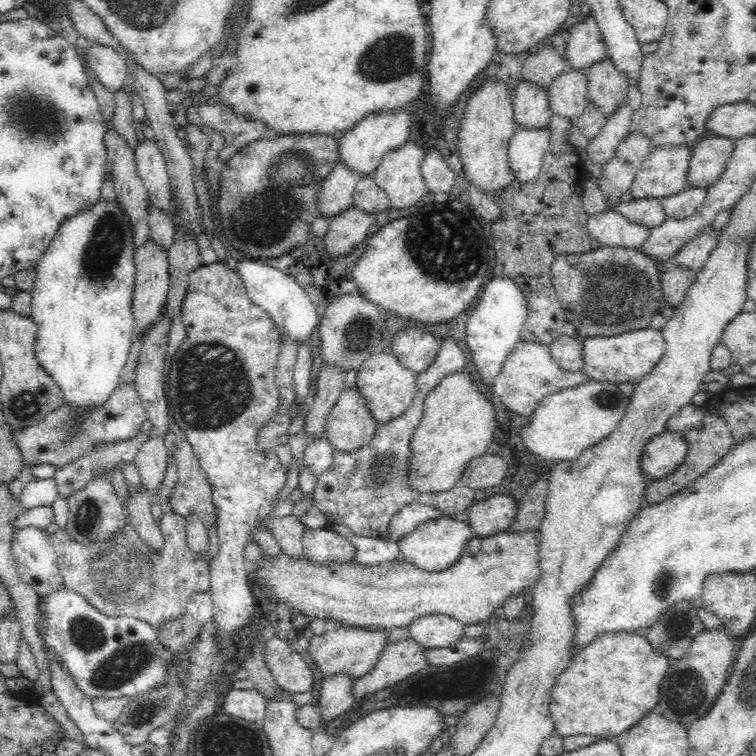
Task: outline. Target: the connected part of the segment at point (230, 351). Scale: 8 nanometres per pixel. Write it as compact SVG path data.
M221 260L213 263L202 263L190 273L188 290L181 304L180 315L183 323L186 325L187 333L179 349L176 351L175 357L172 358L172 362L167 366L166 393L167 400L170 401L170 414L172 414L173 422L178 424L184 439L191 444L192 450L199 460L203 471L206 473L208 482L212 487L211 495L216 509L213 529L217 534L219 551L213 554L209 563L209 578L211 583L209 592L214 602L215 614L212 621L213 627L217 630L219 642L221 642L223 651L225 651L227 645L230 643L230 636L235 635L238 629L242 629L242 627L246 626L246 623L252 620L254 612L256 611L254 596L252 596L250 586L248 586L250 566L247 560L244 559L244 550L246 550L246 545L250 541L252 532L260 529L259 522L262 519L270 517L270 514L276 513L277 501L279 500L278 492L286 486L286 479L288 478L286 465L282 464L282 460L276 455L276 451L274 451L274 449L271 451L262 451L262 449L260 449L260 443L258 443L258 432L260 432L262 426L266 426L266 422L270 422L270 420L278 414L278 410L280 410L280 400L282 400L282 397L280 397L280 389L278 389L276 383L276 367L282 334L280 329L278 329L278 325L272 321L270 313L266 312L266 310L252 301L239 272L236 269L229 268L228 265Z

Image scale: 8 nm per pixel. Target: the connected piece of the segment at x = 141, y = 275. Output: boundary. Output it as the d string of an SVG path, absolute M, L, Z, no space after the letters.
M152 238L137 246L136 286L132 298L132 313L136 328L134 334L142 332L148 324L157 320L160 308L165 306L170 290L168 251L157 246Z

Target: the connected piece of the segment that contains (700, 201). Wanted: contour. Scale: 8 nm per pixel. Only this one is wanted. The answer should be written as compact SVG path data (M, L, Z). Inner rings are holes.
M689 184L678 194L660 198L660 202L667 219L681 221L696 212L704 204L707 194L707 187L697 187Z

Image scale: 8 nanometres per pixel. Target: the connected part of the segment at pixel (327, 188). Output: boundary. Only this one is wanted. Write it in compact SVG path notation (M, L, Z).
M339 159L330 174L319 181L321 187L317 200L319 214L323 213L329 222L338 212L352 206L357 182L358 174Z

